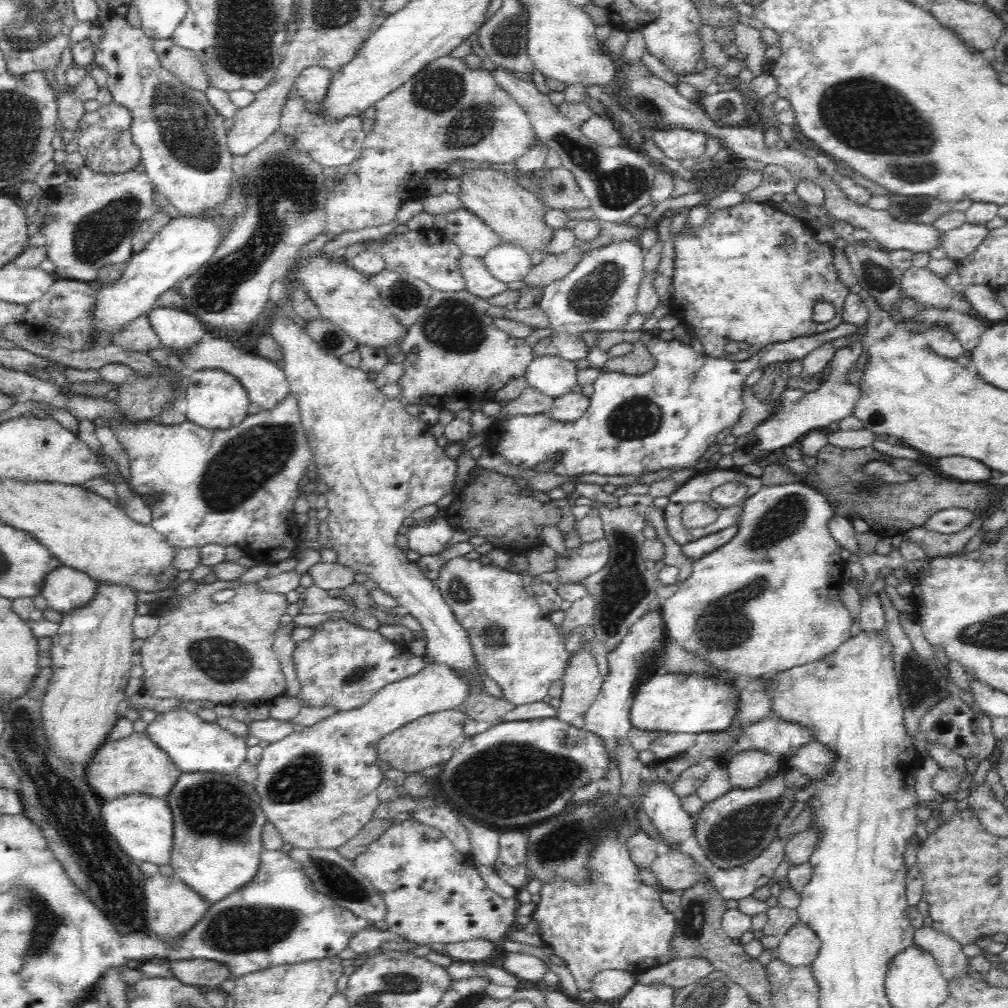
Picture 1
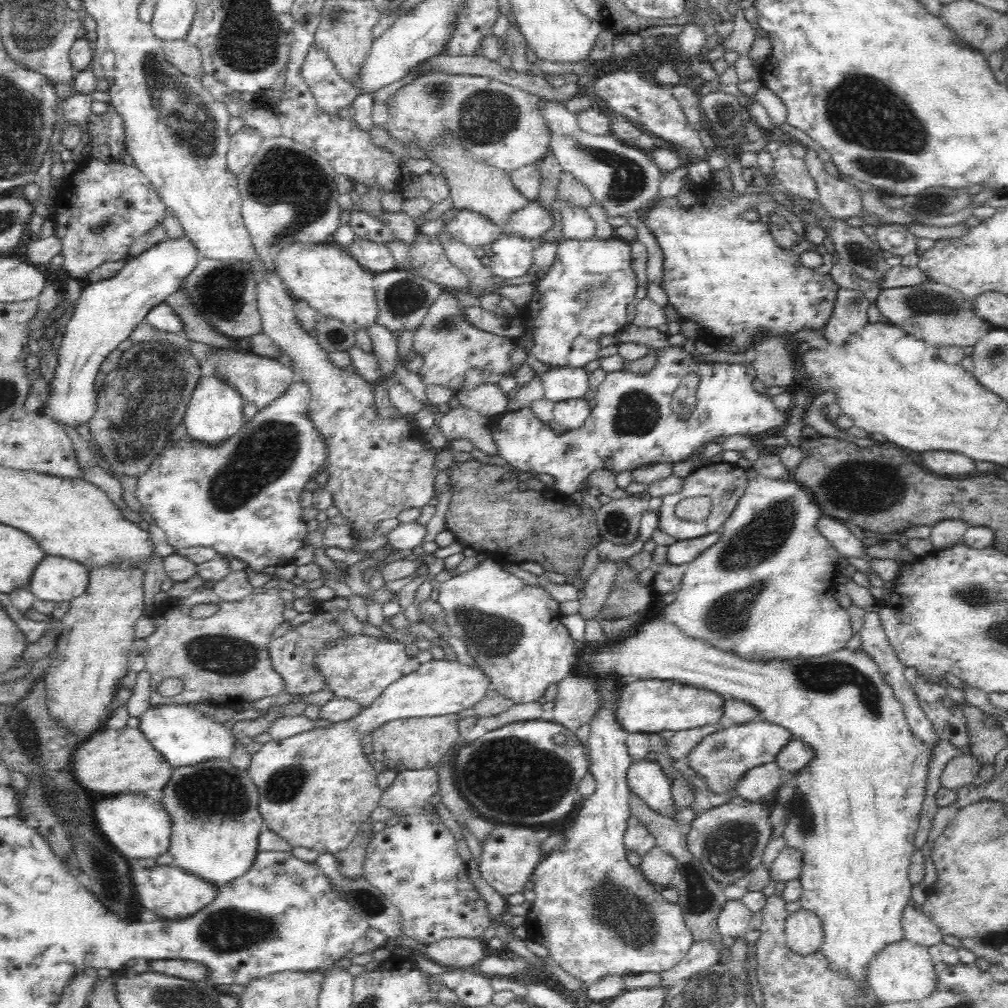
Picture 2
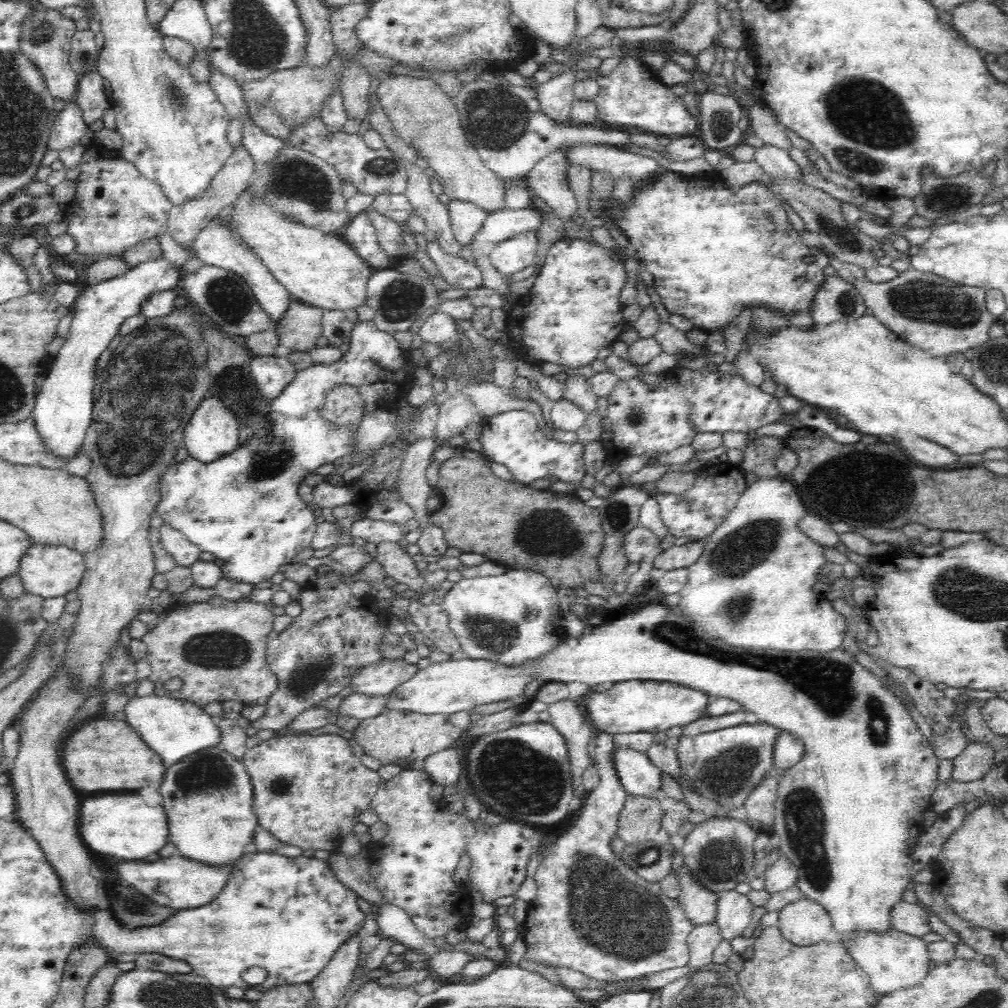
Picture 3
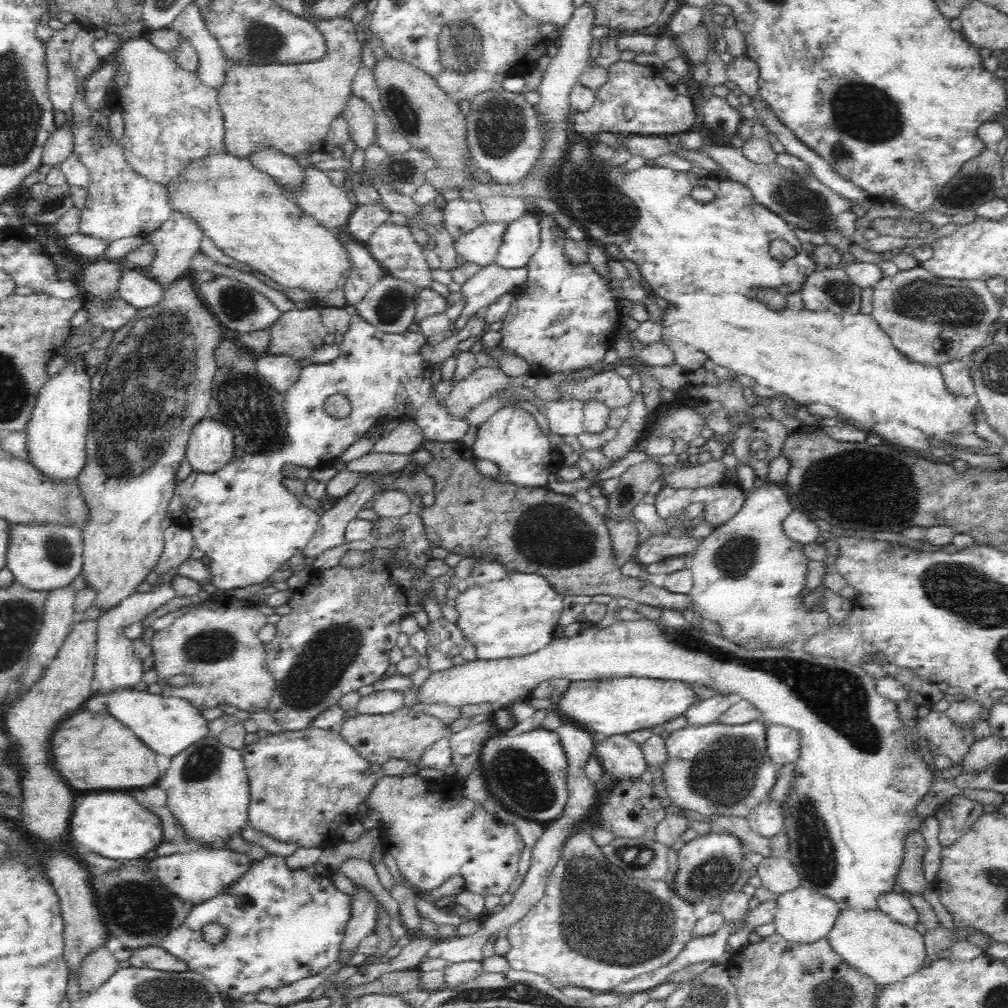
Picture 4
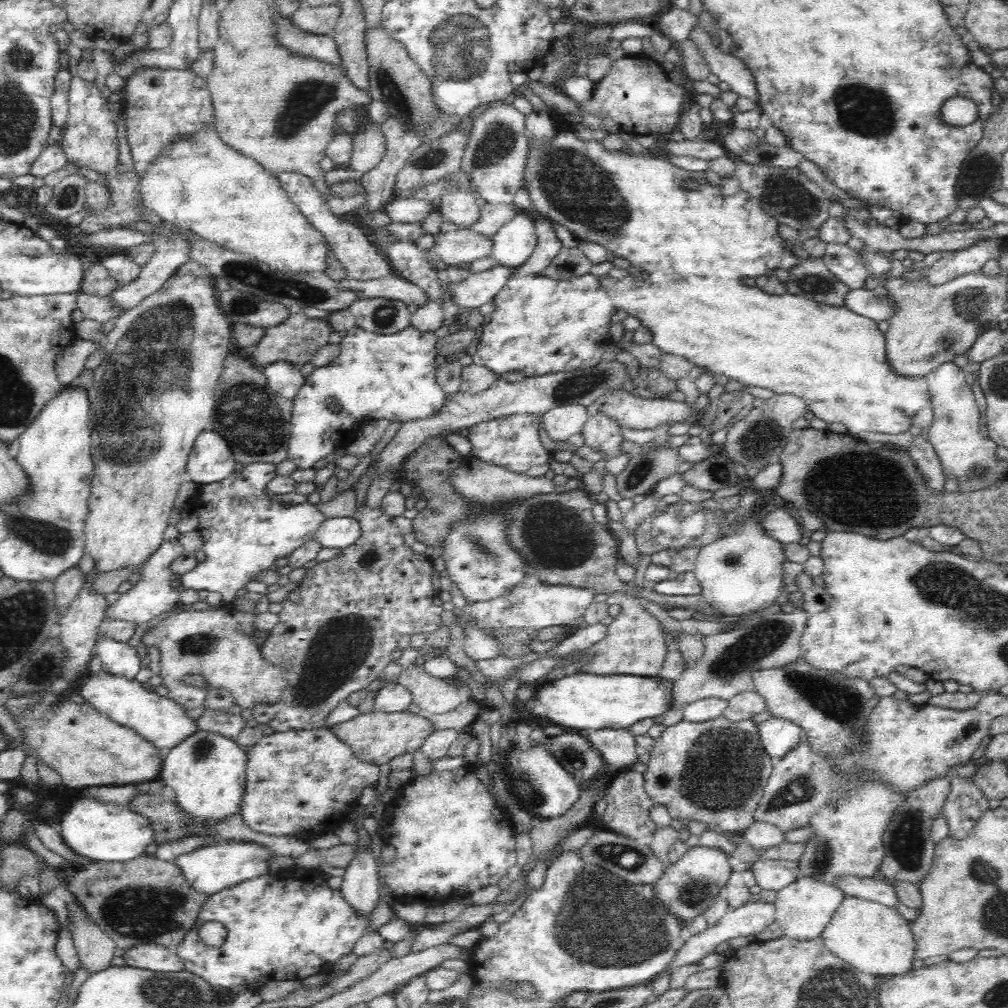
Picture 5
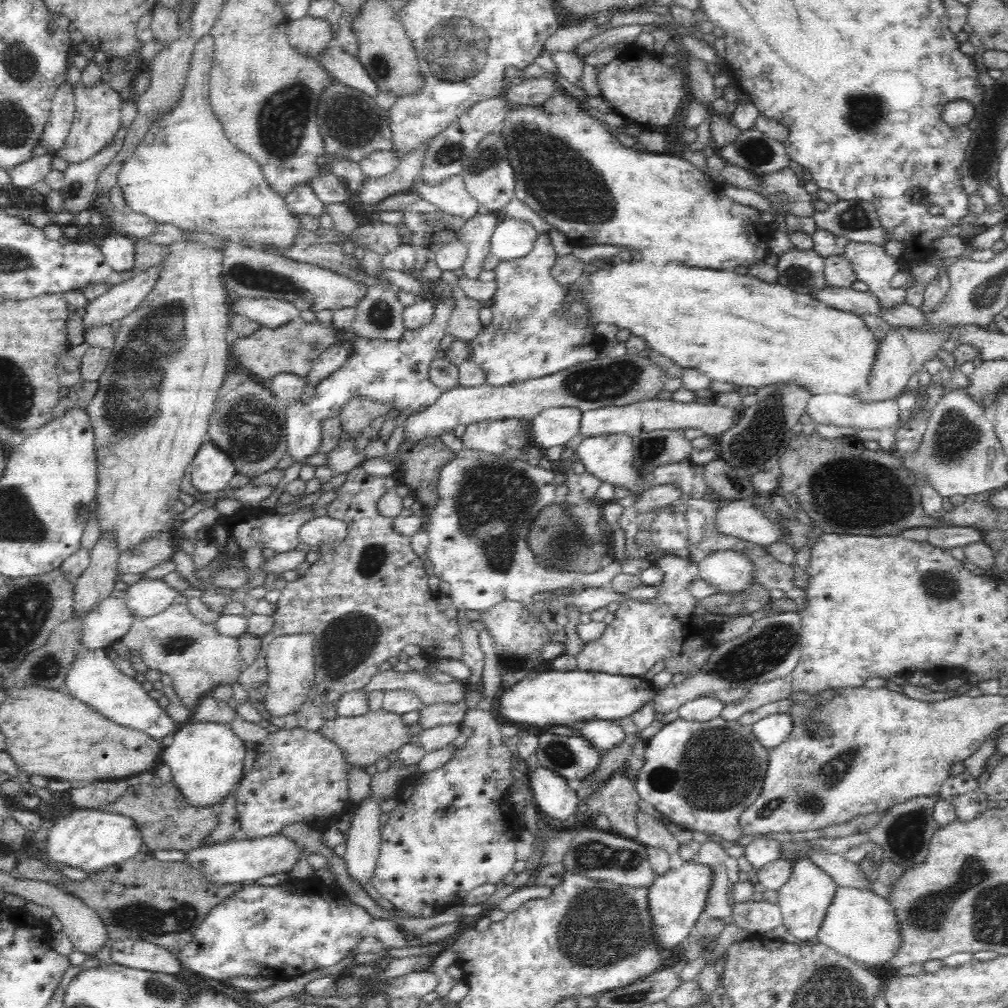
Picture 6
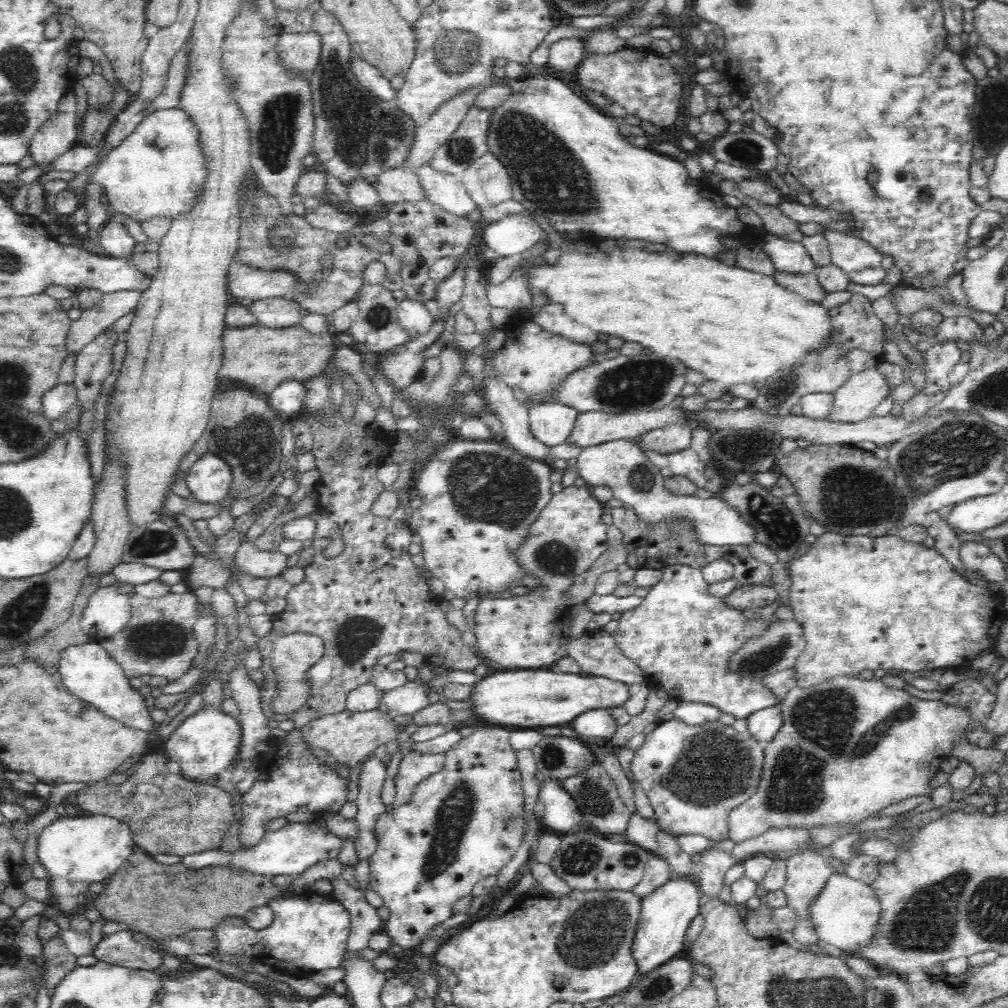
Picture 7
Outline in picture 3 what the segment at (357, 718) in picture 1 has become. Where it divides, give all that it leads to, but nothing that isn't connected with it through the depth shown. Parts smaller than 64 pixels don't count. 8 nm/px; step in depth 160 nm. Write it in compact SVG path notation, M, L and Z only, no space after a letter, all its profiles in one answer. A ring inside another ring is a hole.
M659 602L642 603L635 613L629 615L621 613L602 625L592 627L589 631L579 638L566 636L563 641L552 652L546 654L541 659L520 665L510 667L508 665L492 662L490 660L472 660L466 656L461 659L448 659L441 662L431 662L424 668L419 668L418 672L410 680L406 680L400 686L394 688L386 696L386 704L384 704L384 712L386 711L408 711L423 714L439 714L451 715L457 712L472 712L477 706L488 704L490 702L500 702L500 700L520 699L520 694L526 686L526 682L532 676L541 676L548 682L564 683L569 690L569 698L581 702L588 691L608 691L609 688L616 683L629 680L652 680L658 682L672 683L684 685L685 687L705 692L712 699L730 699L741 704L748 712L756 714L759 723L766 723L780 731L788 732L794 739L804 743L806 752L803 760L799 764L792 766L790 770L781 772L779 778L779 786L777 790L777 798L774 806L774 820L772 820L773 830L778 834L780 843L778 851L780 855L790 859L796 869L798 869L797 887L801 890L802 897L808 901L818 903L822 908L826 909L826 913L830 917L832 923L832 939L838 942L847 941L852 937L859 937L866 933L885 933L893 928L892 911L897 903L902 902L902 896L906 892L907 886L913 878L912 851L919 837L927 828L924 825L922 812L928 810L931 805L931 797L939 786L938 776L938 758L935 756L931 744L922 735L922 732L910 716L908 708L891 694L890 688L884 686L884 683L874 673L866 669L854 660L853 655L840 649L818 653L812 651L802 651L799 653L780 652L772 649L760 650L760 652L746 652L742 648L732 648L730 644L724 644L722 640L718 640L715 636L708 634L702 630L700 625L692 623L684 619L678 614L674 614L668 609L668 606ZM279 733L244 756L244 767L254 790L253 810L260 826L280 842L302 850L332 852L360 822L360 814L371 808L372 800L383 782L376 771L371 771L352 755L352 743L336 734L310 736L307 733Z

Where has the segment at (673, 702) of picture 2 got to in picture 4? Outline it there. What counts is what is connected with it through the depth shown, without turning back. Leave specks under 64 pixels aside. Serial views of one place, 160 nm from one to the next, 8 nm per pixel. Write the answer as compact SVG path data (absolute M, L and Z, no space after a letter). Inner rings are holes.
M622 677L603 681L572 681L554 711L561 717L568 716L574 725L592 734L600 733L608 738L664 725L679 716L685 716L688 709L698 702L700 698L691 685L680 681Z

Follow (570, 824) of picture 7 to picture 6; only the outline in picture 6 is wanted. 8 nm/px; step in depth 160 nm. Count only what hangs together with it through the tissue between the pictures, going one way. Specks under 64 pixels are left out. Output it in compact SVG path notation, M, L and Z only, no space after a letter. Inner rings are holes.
M538 766L529 772L529 790L536 800L536 808L541 816L549 820L566 820L576 813L581 793L574 791L572 786L560 774L548 768Z

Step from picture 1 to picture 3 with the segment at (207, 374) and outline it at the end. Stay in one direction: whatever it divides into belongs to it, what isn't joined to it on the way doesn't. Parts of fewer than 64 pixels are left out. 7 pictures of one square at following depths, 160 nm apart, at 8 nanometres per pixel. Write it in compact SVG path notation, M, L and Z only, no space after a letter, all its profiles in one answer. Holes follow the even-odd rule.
M208 392L207 396L200 400L196 410L192 412L183 432L183 444L189 455L200 462L212 462L216 458L226 456L239 447L238 444L238 419L216 395Z

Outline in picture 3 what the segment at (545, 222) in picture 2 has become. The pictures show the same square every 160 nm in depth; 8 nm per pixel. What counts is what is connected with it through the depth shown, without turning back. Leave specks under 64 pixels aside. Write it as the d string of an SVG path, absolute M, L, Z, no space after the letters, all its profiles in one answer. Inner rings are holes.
M534 206L528 208L522 208L514 210L513 208L506 208L501 211L493 212L487 216L484 221L484 226L480 229L480 232L474 236L474 240L470 244L470 250L472 255L476 258L476 266L482 272L483 282L481 287L496 291L496 293L507 296L510 293L510 288L506 285L506 278L502 277L489 262L489 255L492 248L495 248L496 244L501 244L504 240L509 240L513 236L519 235L525 232L534 232L542 226L541 211Z

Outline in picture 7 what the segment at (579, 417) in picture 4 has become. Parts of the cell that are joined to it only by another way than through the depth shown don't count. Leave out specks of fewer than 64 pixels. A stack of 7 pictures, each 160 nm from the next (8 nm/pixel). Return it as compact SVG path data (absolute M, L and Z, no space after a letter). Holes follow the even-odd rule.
M560 403L540 404L529 410L533 437L548 447L568 442L579 412Z

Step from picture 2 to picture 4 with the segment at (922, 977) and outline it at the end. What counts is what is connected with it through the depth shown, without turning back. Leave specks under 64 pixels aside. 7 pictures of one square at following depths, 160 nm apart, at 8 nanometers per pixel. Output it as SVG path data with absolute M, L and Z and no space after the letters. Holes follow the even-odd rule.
M882 911L839 913L827 939L844 962L874 981L878 988L893 985L924 967L925 940L916 929L892 920Z

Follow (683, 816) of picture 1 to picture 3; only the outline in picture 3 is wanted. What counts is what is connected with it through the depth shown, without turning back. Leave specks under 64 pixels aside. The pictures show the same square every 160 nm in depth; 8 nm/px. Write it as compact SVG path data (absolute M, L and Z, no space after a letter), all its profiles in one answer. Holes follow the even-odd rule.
M618 749L614 765L628 795L659 801L664 797L661 789L663 773L654 766L646 753Z

